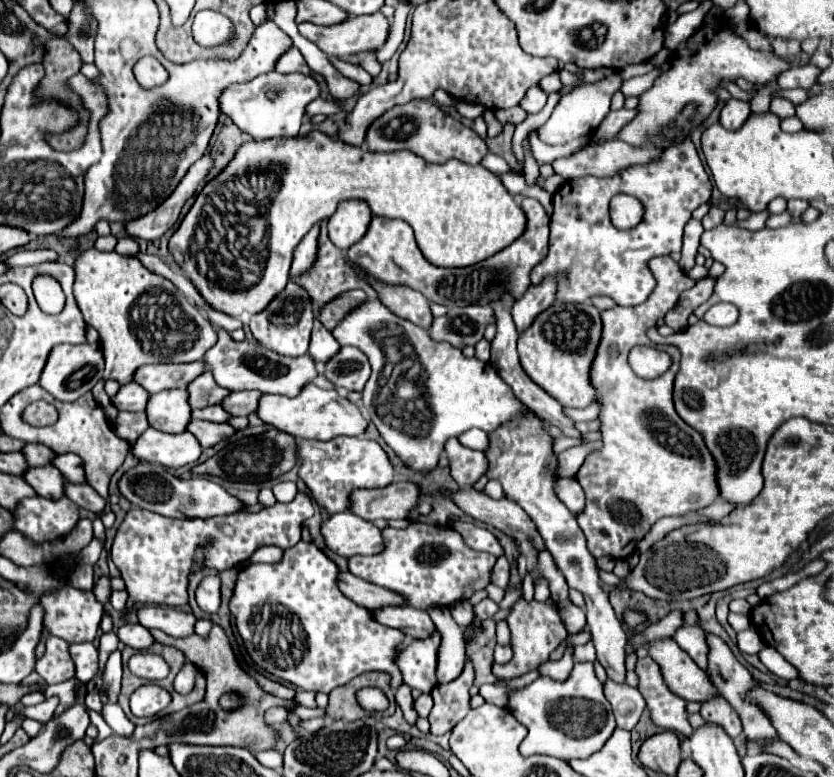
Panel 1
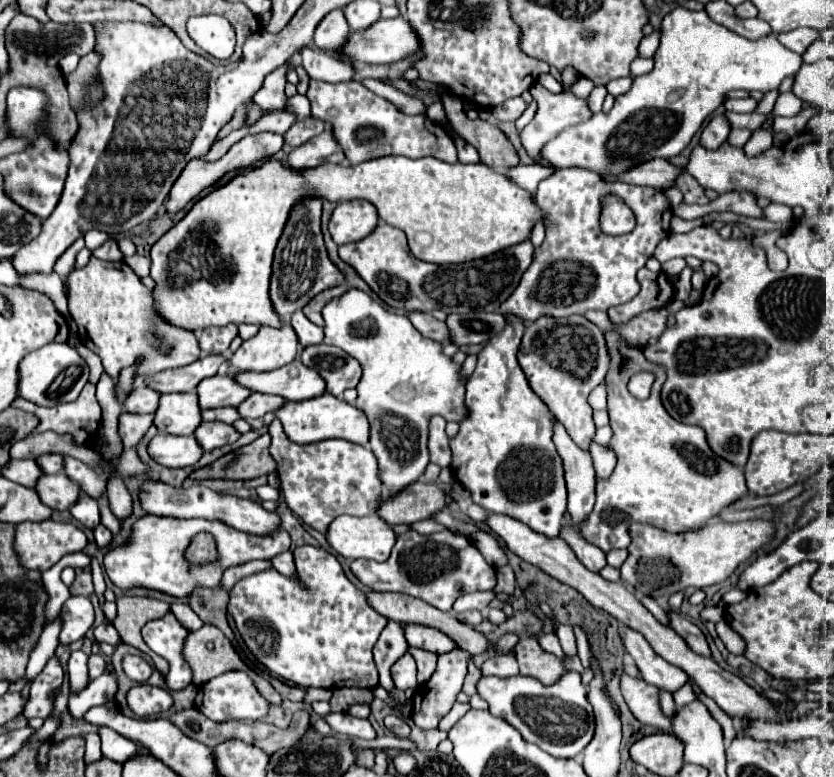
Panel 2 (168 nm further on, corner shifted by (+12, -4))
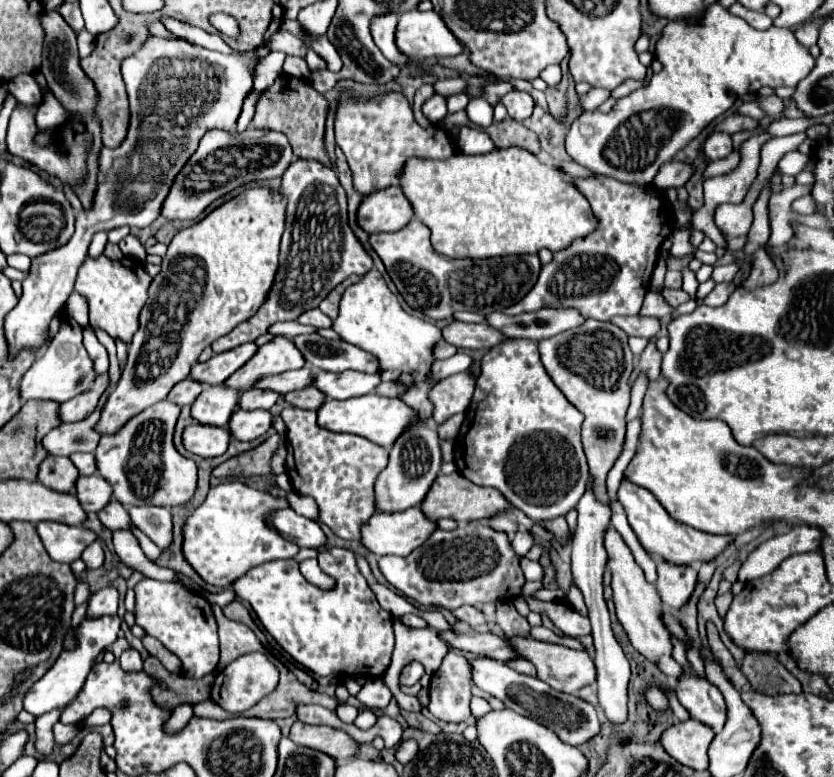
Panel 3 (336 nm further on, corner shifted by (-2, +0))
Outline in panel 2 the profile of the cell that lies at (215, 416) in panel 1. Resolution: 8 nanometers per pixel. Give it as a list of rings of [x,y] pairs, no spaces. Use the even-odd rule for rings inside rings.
[[[216,407],[216,409],[206,409],[204,411],[204,421],[224,421],[224,423],[234,423],[240,419],[240,413],[236,407]]]

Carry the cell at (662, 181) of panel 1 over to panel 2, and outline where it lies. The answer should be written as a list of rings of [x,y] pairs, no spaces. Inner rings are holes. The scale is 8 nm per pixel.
[[[558,169],[554,175],[544,179],[536,191],[536,203],[546,211],[546,219],[550,219],[550,227],[546,227],[544,243],[534,251],[534,261],[528,271],[522,275],[516,291],[500,305],[498,313],[516,315],[524,321],[536,321],[542,315],[548,317],[570,317],[584,315],[586,311],[608,311],[610,307],[622,305],[630,301],[638,293],[636,273],[644,267],[644,263],[652,257],[656,245],[670,233],[670,217],[672,209],[662,191],[654,187],[634,187],[622,181],[604,181],[600,175],[582,169]],[[606,193],[614,193],[620,197],[634,213],[636,227],[624,235],[606,235],[600,229],[600,213],[602,213],[602,197]]]

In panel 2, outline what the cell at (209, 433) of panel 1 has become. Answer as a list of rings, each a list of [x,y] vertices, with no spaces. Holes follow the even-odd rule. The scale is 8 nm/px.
[[[204,421],[202,427],[198,427],[198,431],[194,431],[194,437],[198,439],[198,443],[202,443],[204,451],[212,451],[216,447],[224,447],[228,443],[234,443],[240,439],[240,433],[222,421]]]

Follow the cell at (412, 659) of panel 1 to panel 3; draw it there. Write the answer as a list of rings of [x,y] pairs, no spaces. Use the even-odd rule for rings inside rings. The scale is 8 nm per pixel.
[[[408,663],[404,669],[402,669],[402,675],[400,675],[400,685],[414,685],[420,681],[420,677],[424,675],[424,667],[420,667],[420,663]]]

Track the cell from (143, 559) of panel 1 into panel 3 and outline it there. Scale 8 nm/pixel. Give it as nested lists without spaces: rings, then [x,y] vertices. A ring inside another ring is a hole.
[[[224,481],[210,489],[206,501],[184,521],[182,555],[190,567],[214,587],[228,587],[252,567],[274,559],[292,559],[298,545],[280,537],[264,523],[264,515],[272,509],[288,507],[286,499],[246,487],[242,481]]]

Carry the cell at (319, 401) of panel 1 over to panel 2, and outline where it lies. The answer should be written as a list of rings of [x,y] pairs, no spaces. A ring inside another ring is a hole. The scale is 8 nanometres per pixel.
[[[320,395],[318,399],[306,399],[292,403],[288,401],[282,411],[276,411],[276,417],[282,421],[284,431],[290,441],[306,445],[314,441],[324,441],[324,439],[346,439],[358,445],[366,445],[370,439],[370,423],[368,417],[364,415],[362,409],[356,409],[354,405],[346,403],[344,399],[338,399],[334,395]]]

